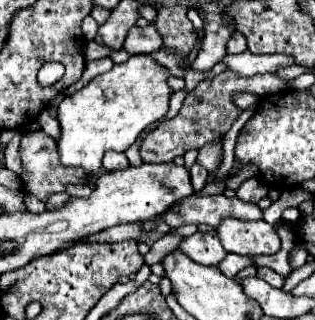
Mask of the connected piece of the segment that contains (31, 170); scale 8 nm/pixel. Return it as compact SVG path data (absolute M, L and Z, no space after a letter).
M43 131L25 133L19 153L23 163L25 189L41 201L47 201L51 193L61 193L67 183L87 183L87 175L83 175L83 171L75 171L73 167L59 167L55 139Z

